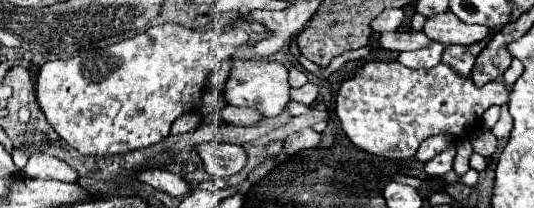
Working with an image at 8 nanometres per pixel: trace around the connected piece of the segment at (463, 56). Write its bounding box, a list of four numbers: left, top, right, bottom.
[444,28,498,78]

